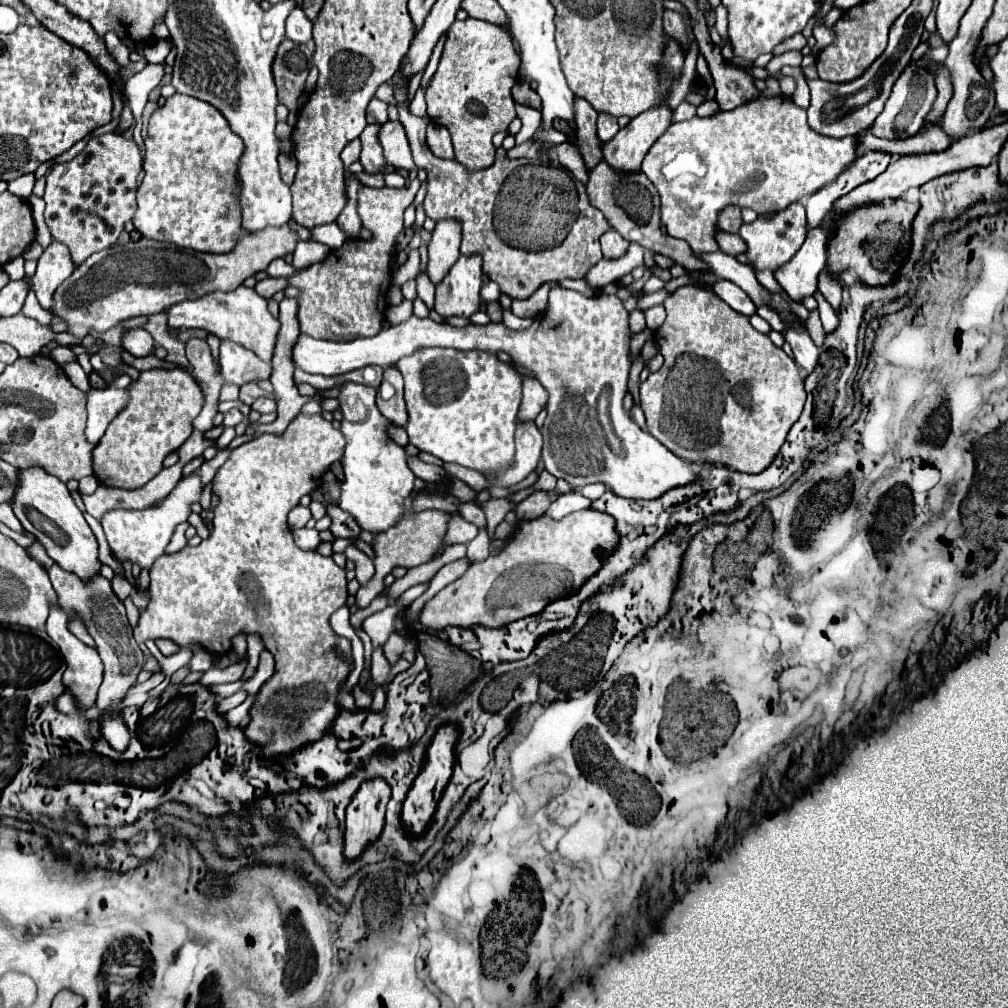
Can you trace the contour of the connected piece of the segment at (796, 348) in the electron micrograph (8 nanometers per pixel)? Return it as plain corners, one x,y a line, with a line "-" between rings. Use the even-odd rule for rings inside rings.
786,324
786,342
792,346
792,352
794,352
794,360
800,368
804,368
808,374
816,368
818,364
818,348
814,346
808,330
800,324
794,324
794,326
788,326

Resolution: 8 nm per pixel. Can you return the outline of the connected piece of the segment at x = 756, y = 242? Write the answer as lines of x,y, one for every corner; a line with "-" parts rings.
794,202
794,206
788,206
786,210
774,214
772,218
758,218
752,224
744,224
738,232
746,244
748,244
748,260
752,262
754,270
776,270
778,266
786,264
802,246
806,238
806,210
802,202

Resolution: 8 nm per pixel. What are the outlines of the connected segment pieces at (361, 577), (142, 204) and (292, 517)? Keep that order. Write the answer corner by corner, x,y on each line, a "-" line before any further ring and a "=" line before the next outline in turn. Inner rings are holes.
348,546
344,550
344,554
346,554
346,558
354,560
354,564
356,564
356,580
360,582
360,586
364,586
374,576
374,562
366,554
356,550
354,546
=
174,94
166,100
162,108
158,108
148,126
146,144
146,160
144,160
144,182
138,188
136,202
138,210
134,216
134,226
144,238
166,240
176,244
178,248
190,248
198,252
230,252
238,236
242,232
240,226
240,206
238,206
238,178
236,164
242,156
244,144
242,138
236,136
226,118
210,104
192,98
=
298,505
296,508
292,509
290,514
288,514
288,526
290,526
292,530
296,530
296,528
304,528
306,522
308,522
310,518
312,518
312,516
310,516
309,508

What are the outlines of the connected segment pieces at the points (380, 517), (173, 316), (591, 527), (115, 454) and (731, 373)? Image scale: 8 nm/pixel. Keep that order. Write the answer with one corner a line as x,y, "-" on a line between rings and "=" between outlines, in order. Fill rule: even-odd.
348,382
348,384
342,386
342,392
340,392
338,400
340,400
342,414
344,414
342,434
346,438
346,450
344,450
344,456
342,456
344,482
340,486
340,504
338,506
344,512
352,514
362,530
372,532
372,534
380,534
380,532
388,530
390,526
398,524
398,520
402,520
402,516
404,516
404,500
412,494
416,476
414,476
414,472
406,464
404,448
394,444
388,438
388,434
386,434
386,426
390,422
376,408
376,390
374,388
=
244,284
232,292
210,292
196,300
186,300
170,306
168,310
170,328
202,328
220,340
228,338
248,350
252,350
264,362
272,360
272,350
276,342
276,334
280,330
280,322
268,312
268,302
256,294
254,288
246,288
=
580,510
572,512
560,520
550,518
548,514
542,514
532,520
518,520
514,526
512,536
506,540
502,552
496,556
488,556
482,562
472,562
470,568
452,584
442,588
434,598
430,598
420,616
418,622
424,628
430,630
444,630
448,626
456,628
472,628
472,626
486,626
486,628
502,628
514,620
540,614
550,602
558,598
566,598
570,594
576,594
582,584
592,578
606,562
608,554
618,546
618,530
616,522
610,514
598,512
598,510
-
598,548
604,552
598,556
=
156,368
156,370
144,370
140,372
140,378
130,384
130,402
128,406
110,422
106,434
94,448
94,472
98,480
104,486
134,490
144,486
148,480
152,480
160,470
164,458
178,450
186,438
192,434
192,420
202,410
202,390
198,390
198,384
194,378
182,370
182,368
=
682,286
664,300
666,320
654,332
664,364
640,384
640,400
648,432
692,464
716,464
746,474
764,472
780,452
788,430
800,418
806,392
800,370
766,334
756,332
744,314
732,310
710,288

